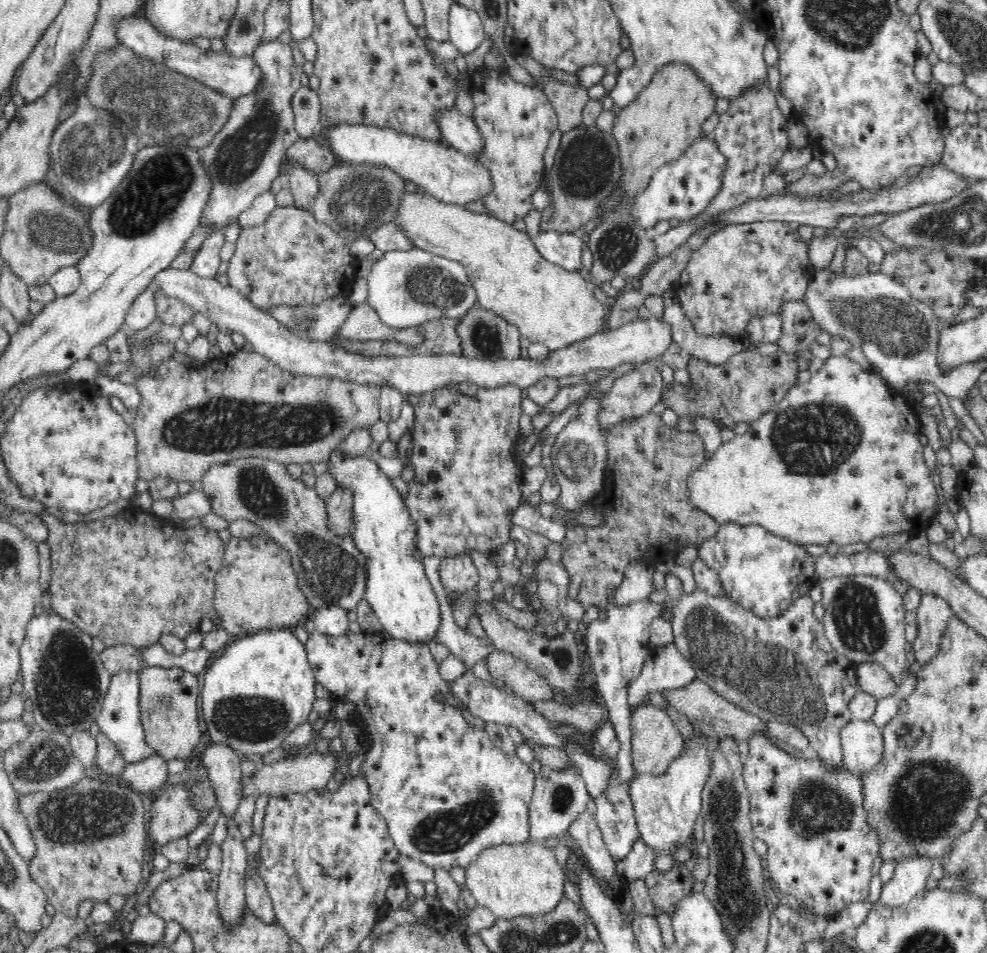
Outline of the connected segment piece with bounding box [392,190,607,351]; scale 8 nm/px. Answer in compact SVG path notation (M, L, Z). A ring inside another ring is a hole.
M419 190L416 193L404 193L399 209L392 220L411 240L411 244L432 255L456 261L466 269L477 304L486 310L495 312L498 318L516 325L521 336L531 342L542 342L550 351L564 349L568 345L584 341L604 328L606 309L592 294L592 287L574 270L566 270L544 259L535 247L529 234L518 231L512 224L496 218L492 214L476 213L463 206L446 204L430 193Z

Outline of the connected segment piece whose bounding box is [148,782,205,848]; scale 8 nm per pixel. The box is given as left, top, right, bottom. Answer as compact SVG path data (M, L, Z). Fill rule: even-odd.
M185 784L170 785L152 803L148 830L157 848L168 840L186 837L205 817L198 813L198 809L191 808Z

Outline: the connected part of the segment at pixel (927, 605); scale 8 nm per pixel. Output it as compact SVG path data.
M933 593L922 595L916 617L917 637L913 641L915 660L919 664L937 655L943 630L954 615L946 600Z

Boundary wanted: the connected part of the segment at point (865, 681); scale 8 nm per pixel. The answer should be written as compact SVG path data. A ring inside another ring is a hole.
M876 661L857 663L855 677L858 678L859 690L877 699L895 694L898 688L890 673Z

